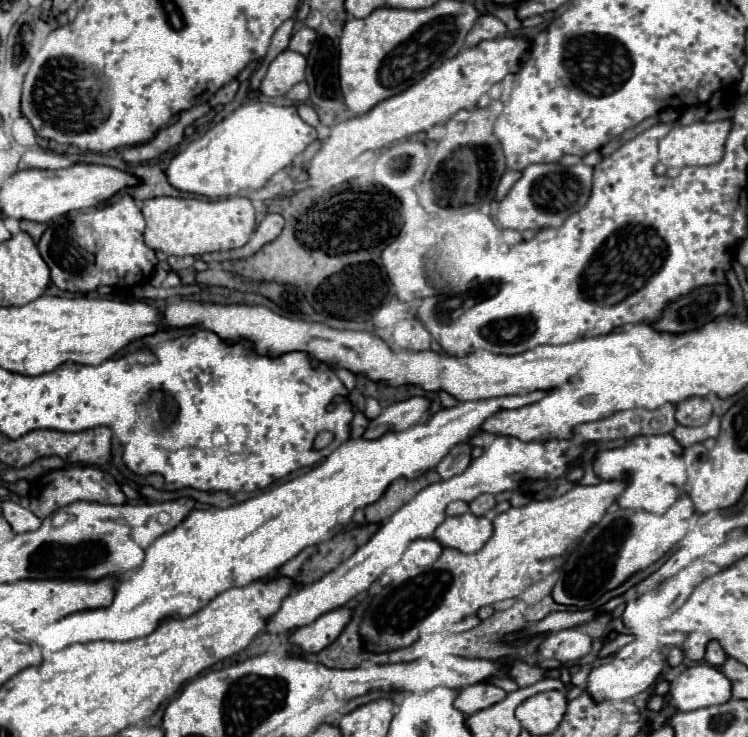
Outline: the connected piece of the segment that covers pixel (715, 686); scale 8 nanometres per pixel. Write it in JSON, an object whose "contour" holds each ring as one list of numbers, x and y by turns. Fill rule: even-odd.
{"contour":[[694,665,672,683,669,694,671,705,678,711,696,711,728,703,732,699,732,685,718,667]]}

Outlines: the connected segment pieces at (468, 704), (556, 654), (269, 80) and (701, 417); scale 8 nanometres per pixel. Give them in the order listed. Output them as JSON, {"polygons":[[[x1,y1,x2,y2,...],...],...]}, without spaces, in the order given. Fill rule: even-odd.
{"polygons":[[[476,683,476,685,468,685,462,687,458,691,458,697,454,701,454,707,464,713,464,715,472,715,480,709,486,709,498,701,502,701,506,697,506,691,502,691,496,685,484,685,484,683]],[[562,629,550,633,540,645,538,653,546,659,558,659,560,663,576,663,592,649,592,639,582,629]],[[286,49,270,63,268,73,262,79,260,91,266,97,286,95,296,83,304,81,304,71,306,71,306,57]],[[690,397,676,405,676,421,684,427,706,425,712,417,712,403,704,397]]]}

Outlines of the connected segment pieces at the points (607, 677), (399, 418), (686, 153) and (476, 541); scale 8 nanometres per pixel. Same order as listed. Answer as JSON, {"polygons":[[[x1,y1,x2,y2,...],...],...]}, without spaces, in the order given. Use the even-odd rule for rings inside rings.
{"polygons":[[[626,645,626,647,616,651,616,655,614,655,614,659,610,663,598,665,598,667,594,667,590,671,588,681,586,681,586,691,590,693,594,703,630,699,630,697,646,691,654,683,654,679,660,673,660,669,662,669,662,663,654,663,648,657,640,657,640,655,636,655,636,649,630,651,628,645]],[[412,397,408,401,390,405,376,419,370,421,370,425,364,431,362,439,374,441,376,437,382,437,384,433,408,429,414,423,422,421,426,411,428,411,428,399,424,399,424,397]],[[722,119,722,121,712,121,712,123,692,123,692,125,676,125,666,137,658,137,658,146,660,149,656,155,656,175,666,175,666,177,678,177,682,173,684,167,688,165,714,165,722,159,724,155,724,143,726,137,732,129,732,121,730,119]],[[472,513,448,517,434,533,442,547,450,547,462,553,476,553,484,547,490,535,492,521,488,517,474,517]]]}

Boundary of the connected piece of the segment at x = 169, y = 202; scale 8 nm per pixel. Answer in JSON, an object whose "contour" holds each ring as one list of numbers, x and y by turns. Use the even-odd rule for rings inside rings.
{"contour":[[154,197,142,203,142,215,146,219,146,245,166,255,198,257,204,253,238,249,248,243,254,231,254,207,244,197,228,197,216,201,204,201,196,197]]}

